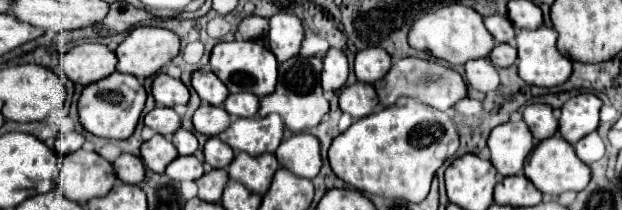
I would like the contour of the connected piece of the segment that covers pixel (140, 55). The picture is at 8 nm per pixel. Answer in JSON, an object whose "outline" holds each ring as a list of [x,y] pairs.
{"outline":[[[134,28],[124,42],[118,44],[116,70],[136,78],[154,76],[166,62],[180,52],[180,40],[164,28]]]}

